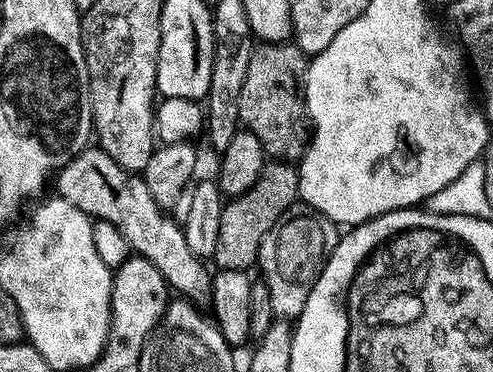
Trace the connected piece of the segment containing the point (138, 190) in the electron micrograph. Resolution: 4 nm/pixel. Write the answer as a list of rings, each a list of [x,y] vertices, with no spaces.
[[[91,145],[71,156],[71,160],[59,168],[53,179],[53,187],[57,190],[58,198],[69,201],[69,205],[77,205],[92,220],[104,219],[109,225],[117,225],[121,229],[121,237],[131,246],[132,252],[140,259],[149,260],[161,273],[161,277],[167,282],[168,288],[176,296],[187,299],[196,305],[207,305],[211,301],[212,272],[207,272],[207,267],[202,258],[189,249],[189,241],[185,241],[185,233],[182,226],[164,208],[153,201],[153,195],[145,185],[142,174],[127,171],[113,157],[109,157],[98,146]]]

